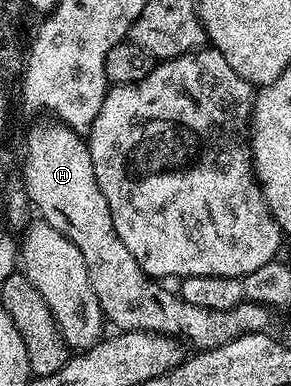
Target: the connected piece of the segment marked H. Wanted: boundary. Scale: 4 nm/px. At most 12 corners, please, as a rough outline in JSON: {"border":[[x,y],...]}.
{"border":[[37,124],[23,191],[75,242],[123,332],[219,348],[270,326],[261,302],[196,308],[115,234],[86,137]]}

